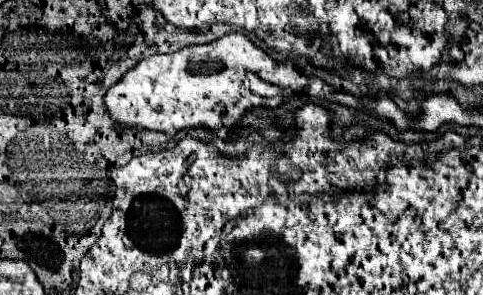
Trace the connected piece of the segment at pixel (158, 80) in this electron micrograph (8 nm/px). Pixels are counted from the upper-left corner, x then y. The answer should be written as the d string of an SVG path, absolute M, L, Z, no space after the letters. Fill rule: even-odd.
M236 31L208 45L186 47L170 55L152 55L140 61L114 87L110 87L106 93L106 107L112 119L122 125L140 125L172 137L178 129L188 125L224 125L222 139L226 139L228 129L244 115L244 111L256 105L275 109L293 101L292 97L264 99L254 95L246 77L250 71L256 73L262 81L290 87L294 93L300 91L300 79L308 79L294 61L284 63L272 59L244 33Z

